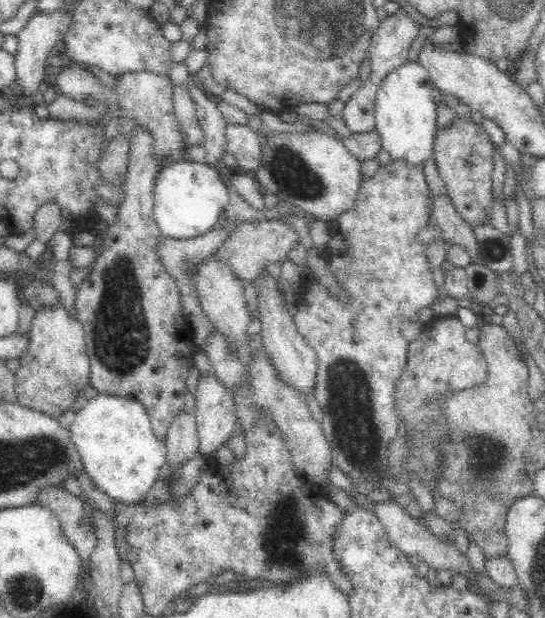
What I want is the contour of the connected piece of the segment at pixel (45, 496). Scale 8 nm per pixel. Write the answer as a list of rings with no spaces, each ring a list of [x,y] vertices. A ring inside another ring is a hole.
[[[48,485],[42,487],[35,503],[47,507],[60,520],[62,533],[86,562],[96,547],[96,528],[82,520],[82,498],[70,494],[64,486]]]

